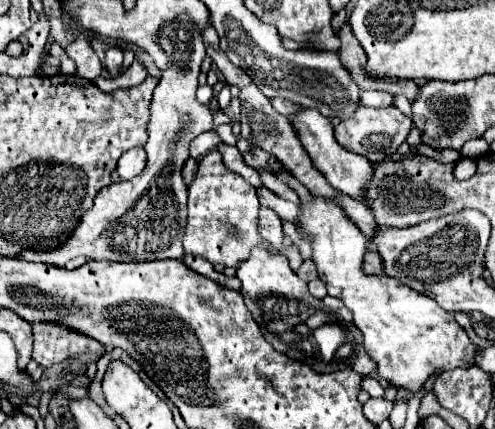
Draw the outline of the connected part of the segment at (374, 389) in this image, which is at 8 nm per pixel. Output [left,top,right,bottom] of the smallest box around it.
[363,376,384,397]

